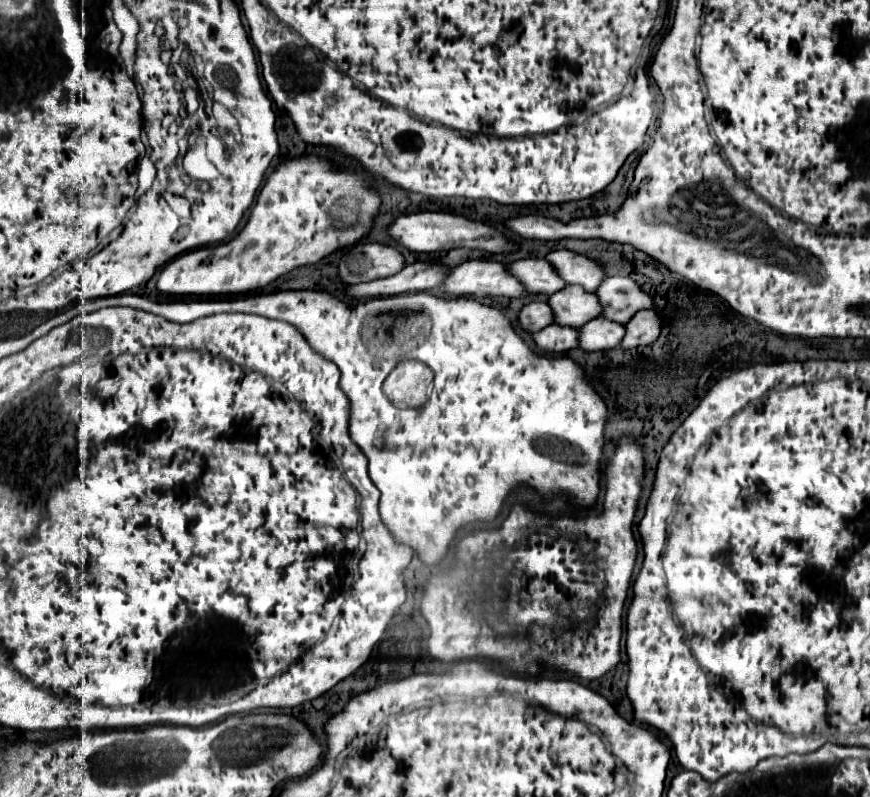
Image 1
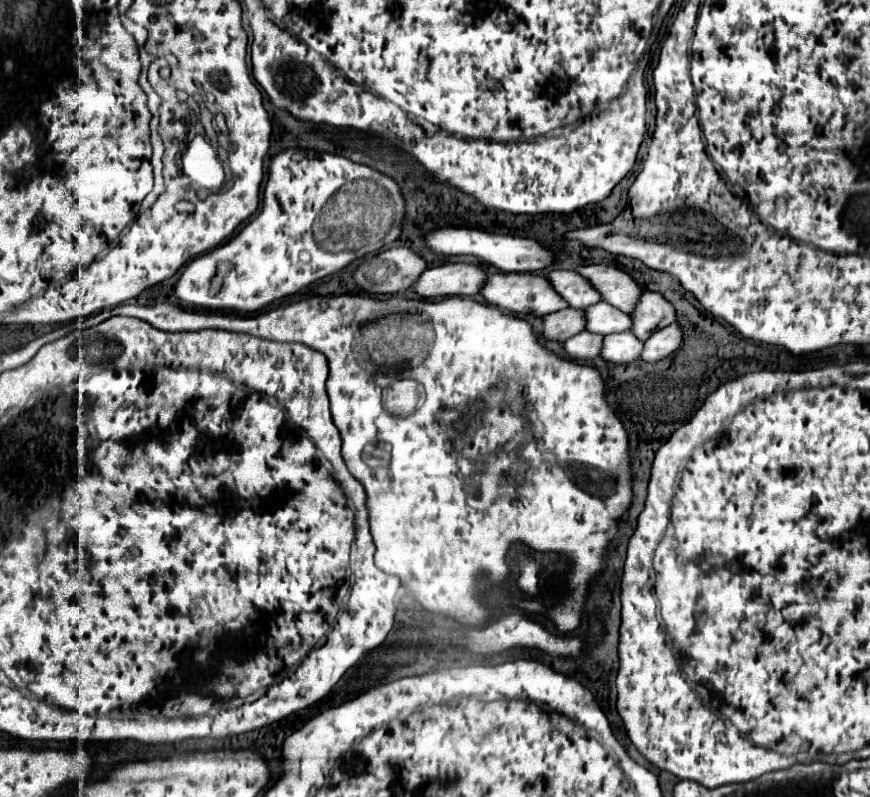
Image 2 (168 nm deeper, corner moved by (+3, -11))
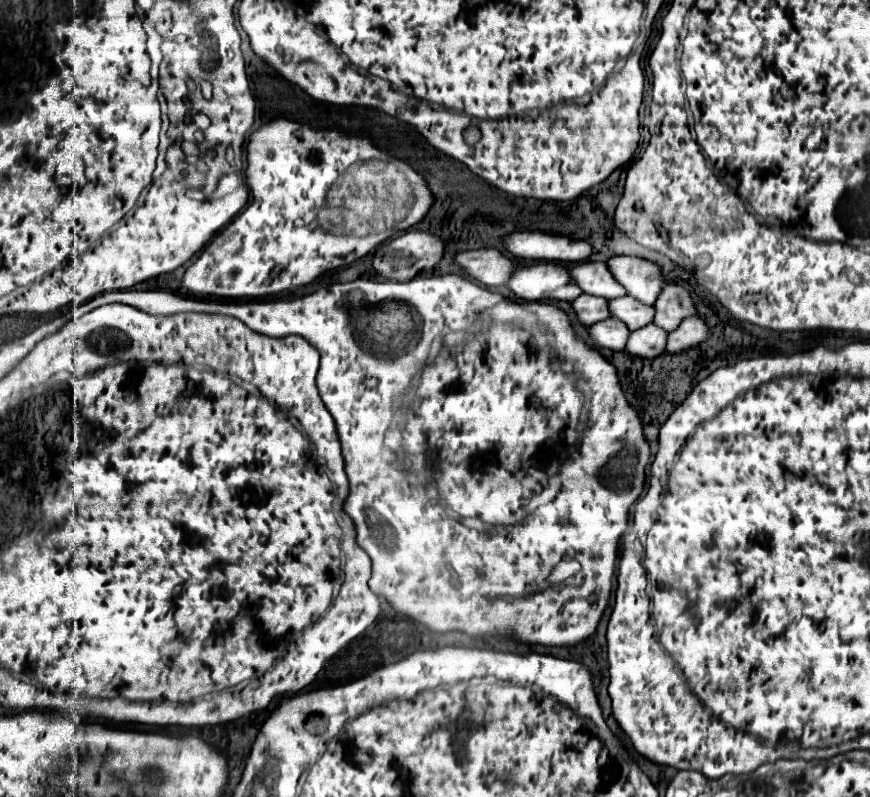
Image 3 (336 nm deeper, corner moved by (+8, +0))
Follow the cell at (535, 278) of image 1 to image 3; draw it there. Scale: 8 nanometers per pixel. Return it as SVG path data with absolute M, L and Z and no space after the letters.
M605 262L575 264L575 266L571 266L571 276L583 288L585 294L601 296L607 300L627 296L625 288L621 288L621 284L617 284L617 280L613 280Z

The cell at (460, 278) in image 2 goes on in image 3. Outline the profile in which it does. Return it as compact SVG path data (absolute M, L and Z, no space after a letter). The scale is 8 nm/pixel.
M479 248L479 250L467 250L459 252L455 256L455 262L461 266L461 270L479 280L481 284L493 288L505 284L509 276L513 276L513 268L519 268L517 260L511 260L503 252L495 248Z

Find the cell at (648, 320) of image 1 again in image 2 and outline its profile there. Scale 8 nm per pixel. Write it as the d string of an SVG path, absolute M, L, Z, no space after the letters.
M676 323L654 331L642 349L642 361L660 361L674 353L682 341L682 331Z

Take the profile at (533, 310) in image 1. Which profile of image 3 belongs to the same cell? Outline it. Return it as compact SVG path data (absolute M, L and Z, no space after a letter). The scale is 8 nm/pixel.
M581 294L577 300L573 300L573 308L577 312L577 318L585 326L593 326L599 320L607 320L609 318L609 306L607 306L605 298Z

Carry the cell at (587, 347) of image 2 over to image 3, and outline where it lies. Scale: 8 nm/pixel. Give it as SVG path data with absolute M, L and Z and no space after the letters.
M603 320L589 328L589 334L597 346L609 350L625 350L625 340L629 338L629 328L621 320Z

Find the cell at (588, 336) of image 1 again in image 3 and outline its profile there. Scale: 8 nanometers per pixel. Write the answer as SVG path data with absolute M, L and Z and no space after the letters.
M649 324L631 332L627 342L627 352L639 358L655 358L665 352L665 336L669 336L663 328Z

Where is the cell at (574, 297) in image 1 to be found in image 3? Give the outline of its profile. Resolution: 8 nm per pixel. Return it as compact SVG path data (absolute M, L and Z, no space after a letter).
M631 296L609 300L609 310L613 318L623 320L629 330L637 330L653 322L653 306L641 304L639 300L633 300Z

